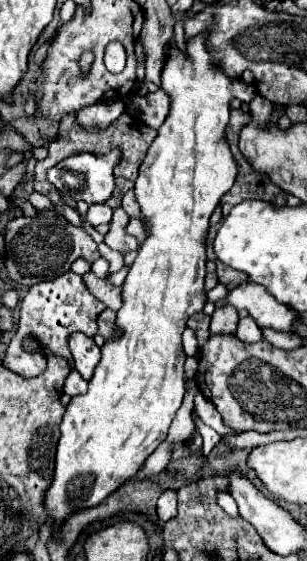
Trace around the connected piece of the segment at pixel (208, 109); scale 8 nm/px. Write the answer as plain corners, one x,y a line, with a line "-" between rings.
199,32
197,36
191,36
191,40
185,40
185,52
181,52
177,48
177,44
171,44
167,48
167,60
163,64
163,74
161,74
161,90
167,92
169,100
171,100
171,108
169,108
169,116
167,120
163,122
163,126
157,130
157,138
153,140
153,144
149,146
147,150
147,156
143,160
143,164
139,166
139,176
135,180
135,200
141,208
141,216
145,220
145,226
149,228
149,236
145,238
145,242
141,244
139,248
139,254
133,262
133,266
129,268
129,274
125,278
125,284
123,284
123,306
119,308
117,312
117,320
115,320
115,332
117,336
113,336
111,340
105,342
105,346
101,348
103,352
103,358
101,362
97,364
95,368
95,374
89,382
89,390
81,396
73,396
69,406
67,406
67,412
63,416
63,422
61,422
61,438
59,438
59,444
57,444
57,456
55,456
55,476
53,476
53,482
51,482
51,488
47,490
47,500
45,500
45,508
47,512
51,512
55,516
55,528
53,532
59,530
59,526
63,524
63,520
71,514
71,512
77,512
77,510
83,510
83,508
91,508
91,506
97,506
101,504
113,490
117,490
127,478
133,478
141,466
145,464
145,460
151,456
151,452
167,438
167,432
169,432
169,426
183,402
183,396
185,396
185,352
183,352
183,344
181,344
181,334
187,326
187,320
201,312
207,304
207,294
205,294
205,262
207,262
207,232
209,232
209,218
213,214
213,210
217,208
221,196
233,186
235,182
235,176
237,176
237,166
233,162
233,156
229,152
229,144
227,144
227,136
225,136
225,128
229,124
229,112
231,112
231,100
239,99
243,103
249,103
256,96
256,88
253,86
247,86
242,83
239,79
232,79
213,62
209,50
207,50
207,40
209,40
209,32

